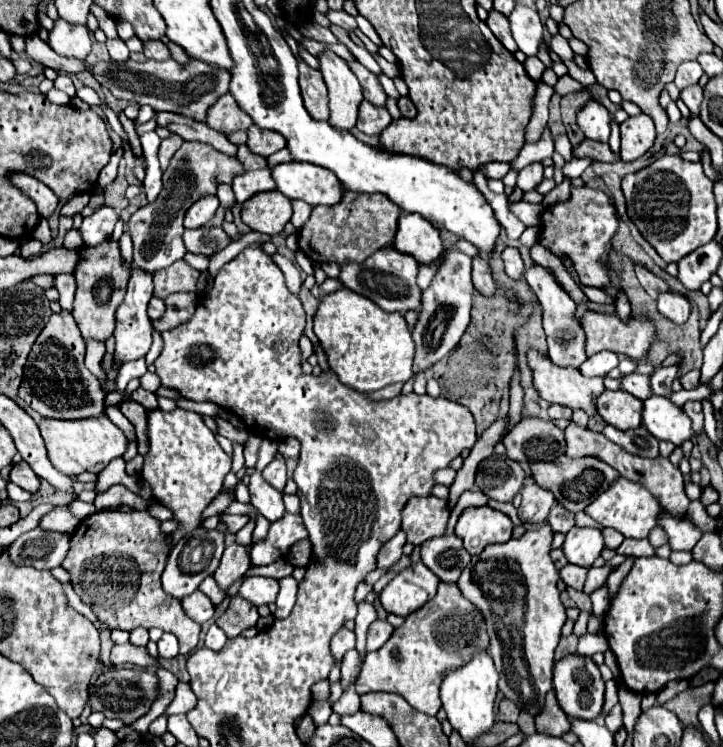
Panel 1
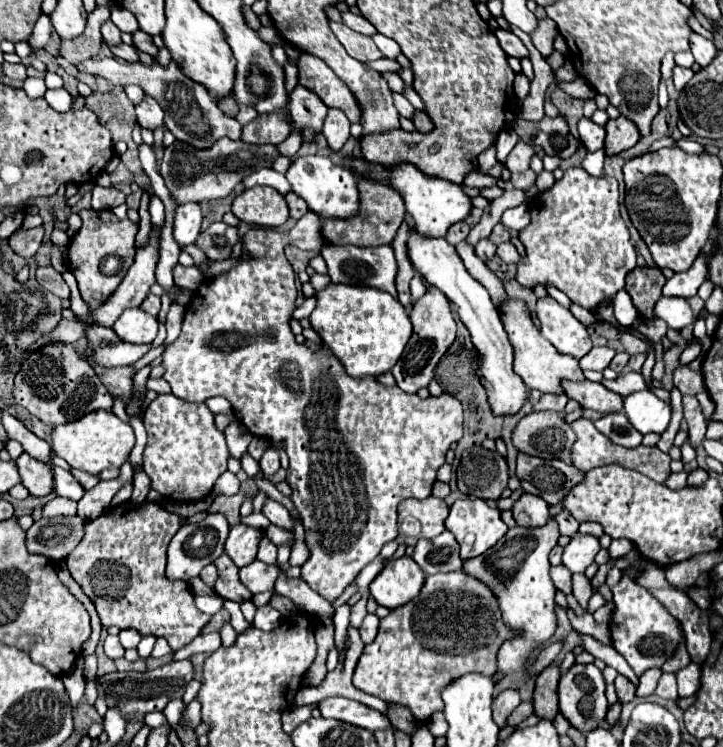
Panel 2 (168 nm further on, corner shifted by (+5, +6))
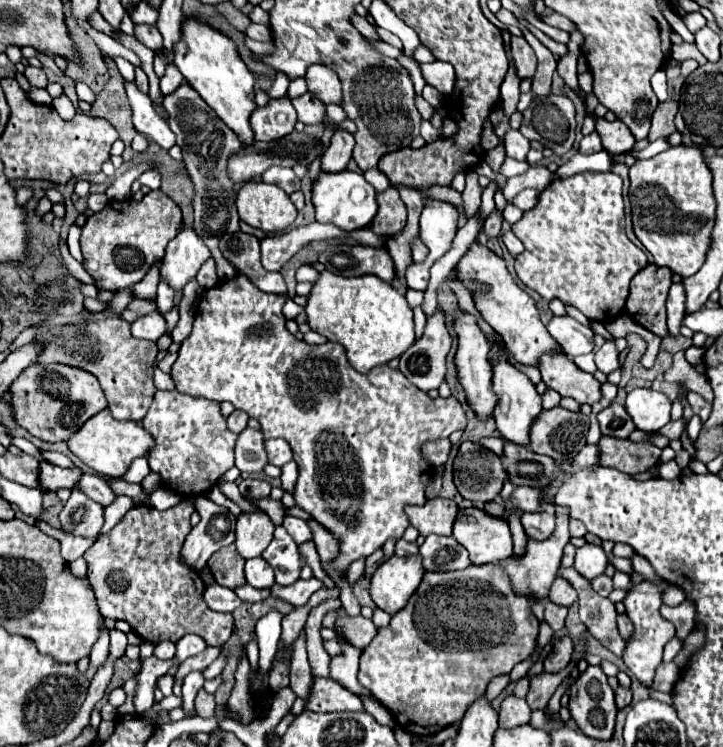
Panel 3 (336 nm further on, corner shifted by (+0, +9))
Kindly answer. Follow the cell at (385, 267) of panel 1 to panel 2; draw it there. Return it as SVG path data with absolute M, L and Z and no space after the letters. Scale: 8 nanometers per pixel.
M325 244L321 256L327 262L329 276L333 284L351 284L351 286L371 286L391 296L397 296L395 290L395 274L397 262L391 246L377 246L377 248L357 248L357 246L329 246Z

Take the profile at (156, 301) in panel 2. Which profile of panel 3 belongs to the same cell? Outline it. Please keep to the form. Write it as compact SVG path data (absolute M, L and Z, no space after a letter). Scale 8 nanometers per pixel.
M134 299L130 309L126 309L122 313L122 319L126 319L130 323L130 321L134 321L146 313L152 313L152 311L156 311L156 303L152 299Z

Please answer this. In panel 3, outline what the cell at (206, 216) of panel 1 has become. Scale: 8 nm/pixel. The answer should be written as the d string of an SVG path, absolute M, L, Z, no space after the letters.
M182 223L178 235L168 243L162 261L160 275L170 283L170 287L180 293L180 289L194 277L200 265L210 257L210 249L202 243L202 237L194 227Z

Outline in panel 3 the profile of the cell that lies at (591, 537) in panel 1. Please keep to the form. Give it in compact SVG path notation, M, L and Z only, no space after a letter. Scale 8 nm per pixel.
M586 543L582 547L576 549L576 559L574 559L574 569L586 577L586 579L594 579L594 575L600 575L604 573L608 565L608 559L606 559L606 553L600 545L594 545L594 543Z

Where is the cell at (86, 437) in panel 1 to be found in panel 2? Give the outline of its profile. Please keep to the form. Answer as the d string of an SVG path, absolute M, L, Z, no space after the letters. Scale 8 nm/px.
M91 412L75 422L57 426L53 430L53 452L59 454L69 466L83 468L89 474L99 474L107 468L121 468L127 462L133 446L133 428L127 422L119 420L113 412Z

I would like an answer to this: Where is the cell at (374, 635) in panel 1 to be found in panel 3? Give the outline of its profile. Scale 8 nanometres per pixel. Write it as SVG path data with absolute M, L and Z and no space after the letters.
M338 611L336 633L342 635L346 641L350 641L354 647L364 649L374 639L376 631L378 631L378 627L374 625L372 619L366 619L362 615L346 617L344 611Z

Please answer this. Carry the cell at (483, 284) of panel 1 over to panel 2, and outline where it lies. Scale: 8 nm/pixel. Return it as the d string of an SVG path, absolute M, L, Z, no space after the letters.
M483 238L483 240L475 246L477 256L481 256L483 260L491 260L491 258L495 256L495 250L497 250L497 246L495 246L489 238Z

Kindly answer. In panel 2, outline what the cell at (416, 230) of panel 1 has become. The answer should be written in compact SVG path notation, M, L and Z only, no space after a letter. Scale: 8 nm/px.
M411 228L411 236L409 236L407 246L409 246L409 258L415 266L415 270L419 270L431 286L439 288L449 298L449 302L457 306L459 320L471 332L473 346L479 354L477 374L481 378L481 384L487 390L487 400L489 400L491 412L495 416L517 414L523 408L523 404L527 402L527 386L513 372L513 348L511 348L511 342L505 334L499 312L497 312L495 304L491 302L489 292L467 272L457 250L445 238L425 238Z

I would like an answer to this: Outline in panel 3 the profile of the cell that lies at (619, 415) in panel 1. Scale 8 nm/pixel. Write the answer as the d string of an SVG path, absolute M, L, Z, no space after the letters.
M562 353L558 355L544 355L540 359L538 365L540 373L542 373L542 381L558 391L562 397L572 397L576 399L580 405L582 403L596 403L602 399L602 391L600 391L600 383L590 375L580 371L574 361Z

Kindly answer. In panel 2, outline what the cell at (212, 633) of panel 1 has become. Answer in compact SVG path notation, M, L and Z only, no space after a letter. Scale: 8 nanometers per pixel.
M217 632L199 634L197 638L193 638L193 642L189 642L187 646L183 646L181 650L175 652L175 660L185 660L185 658L191 658L195 654L215 652L219 646L221 646L221 636Z

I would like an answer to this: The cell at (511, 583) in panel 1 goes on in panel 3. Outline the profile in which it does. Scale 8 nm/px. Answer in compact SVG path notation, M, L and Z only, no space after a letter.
M556 507L556 531L546 539L546 541L534 541L528 539L524 555L510 555L506 561L500 561L500 567L506 571L510 577L510 583L514 587L516 595L522 595L530 601L546 601L550 587L556 579L556 573L560 569L560 559L562 559L562 549L568 543L570 533L568 533L568 511L566 507Z

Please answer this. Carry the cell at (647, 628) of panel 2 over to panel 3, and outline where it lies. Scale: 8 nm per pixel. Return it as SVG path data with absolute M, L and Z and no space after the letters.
M616 571L614 577L612 577L612 583L616 589L624 589L626 591L626 597L624 597L624 607L626 607L626 615L628 619L632 621L634 625L634 631L630 635L630 639L626 641L626 647L624 647L624 663L628 665L628 669L638 677L638 681L646 687L652 685L652 677L658 669L658 665L662 663L662 651L664 651L664 645L676 635L676 629L674 625L664 619L660 615L660 607L662 607L662 593L652 585L652 583L632 583L632 579L622 573L622 571Z

